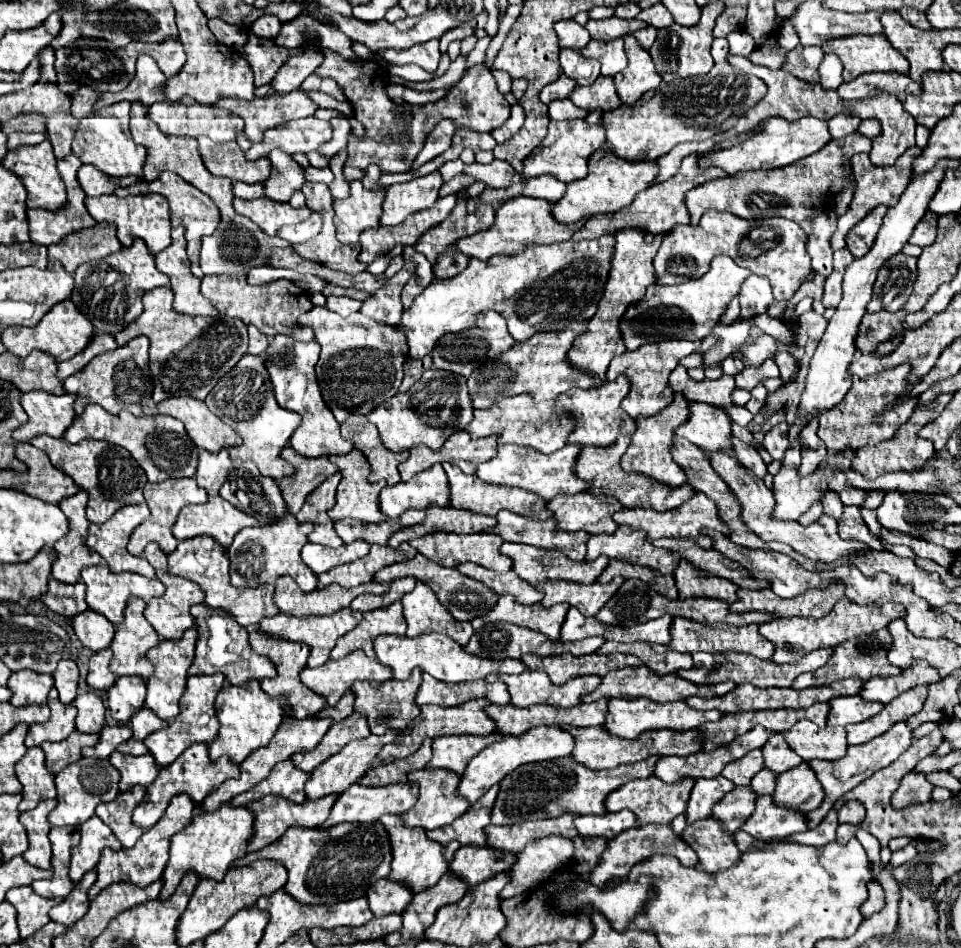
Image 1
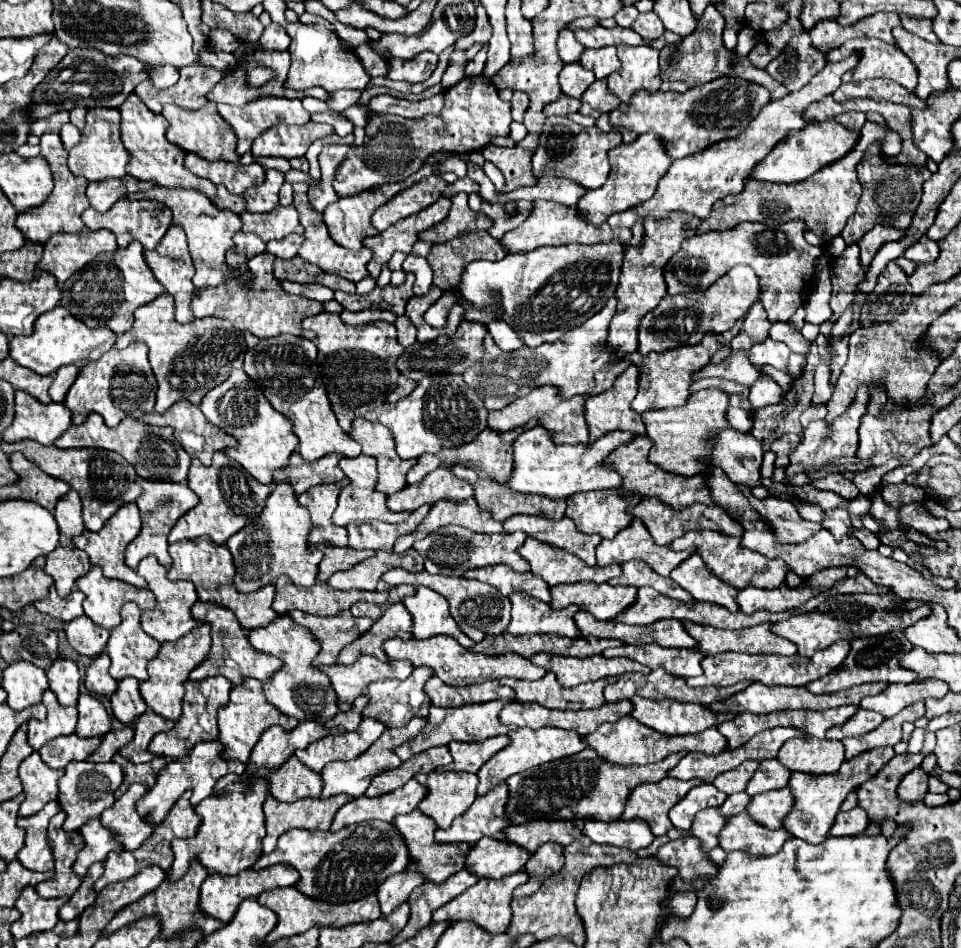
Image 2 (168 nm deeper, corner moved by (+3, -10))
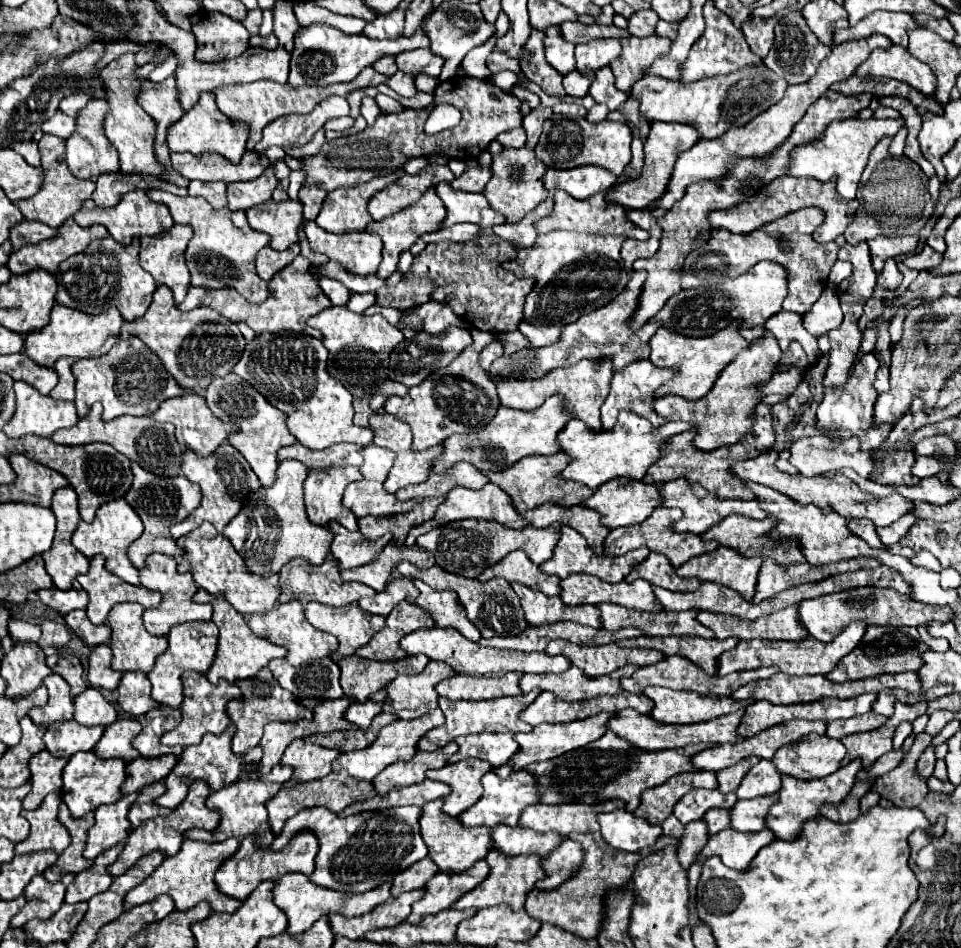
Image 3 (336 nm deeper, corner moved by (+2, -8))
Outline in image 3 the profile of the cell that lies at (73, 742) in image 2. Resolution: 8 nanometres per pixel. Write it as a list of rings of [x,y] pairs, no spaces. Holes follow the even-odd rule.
[[[76,720],[64,722],[56,726],[56,730],[48,730],[44,734],[46,750],[56,756],[68,760],[76,752],[90,752],[96,742],[102,738],[102,726],[80,726]]]

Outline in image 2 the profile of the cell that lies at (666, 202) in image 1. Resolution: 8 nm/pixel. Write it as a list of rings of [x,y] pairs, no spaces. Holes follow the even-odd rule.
[[[855,52],[841,62],[829,62],[823,68],[823,72],[819,72],[811,80],[811,84],[803,86],[799,92],[791,92],[785,98],[779,98],[779,100],[773,100],[771,104],[767,104],[759,112],[759,116],[755,120],[751,120],[747,130],[743,130],[739,136],[721,140],[719,144],[711,144],[711,148],[705,148],[703,152],[699,152],[695,156],[673,160],[667,174],[659,180],[655,196],[638,207],[639,213],[642,216],[665,218],[671,210],[685,210],[685,212],[695,214],[699,218],[707,218],[711,214],[715,200],[723,200],[727,196],[735,196],[735,194],[743,192],[747,180],[751,178],[751,168],[755,168],[755,164],[759,164],[759,160],[763,160],[767,156],[767,152],[771,152],[771,148],[775,148],[775,144],[787,140],[791,130],[805,128],[805,124],[807,124],[803,120],[805,108],[811,102],[835,92],[841,86],[841,76],[847,70],[855,68],[855,62],[859,62],[859,54],[855,54]]]

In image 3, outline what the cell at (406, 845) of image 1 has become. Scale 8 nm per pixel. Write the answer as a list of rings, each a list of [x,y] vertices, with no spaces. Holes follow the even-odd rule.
[[[432,800],[422,808],[420,814],[420,832],[422,838],[428,846],[428,856],[432,862],[436,862],[436,866],[442,872],[464,872],[468,870],[468,866],[472,866],[474,862],[486,858],[486,854],[490,852],[490,832],[488,828],[462,828],[460,822],[456,818],[448,818],[448,814],[444,814],[440,810],[442,800]]]

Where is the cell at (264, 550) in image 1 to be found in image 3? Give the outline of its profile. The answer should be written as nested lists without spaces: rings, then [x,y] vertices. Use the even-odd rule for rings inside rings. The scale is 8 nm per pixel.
[[[284,460],[278,466],[278,478],[274,482],[274,486],[270,488],[260,488],[256,494],[250,494],[250,498],[256,498],[256,504],[252,506],[244,506],[240,510],[240,514],[224,528],[224,536],[232,542],[232,546],[236,548],[236,552],[244,558],[248,570],[252,574],[258,576],[270,576],[270,574],[278,574],[280,568],[284,564],[288,564],[294,558],[304,558],[308,564],[312,566],[320,566],[330,550],[330,542],[332,542],[332,534],[322,528],[322,526],[312,526],[308,522],[306,516],[306,506],[304,506],[304,494],[302,494],[302,484],[304,478],[308,476],[308,468],[296,460]]]

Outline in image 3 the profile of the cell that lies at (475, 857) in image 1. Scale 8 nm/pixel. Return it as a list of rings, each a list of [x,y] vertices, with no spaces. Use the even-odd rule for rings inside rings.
[[[496,826],[492,830],[492,850],[502,854],[518,856],[518,854],[538,854],[546,856],[560,844],[558,834],[532,834],[532,830],[520,830],[520,826]]]

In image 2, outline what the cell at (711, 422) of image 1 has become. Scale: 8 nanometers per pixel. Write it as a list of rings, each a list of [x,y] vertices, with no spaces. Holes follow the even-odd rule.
[[[727,428],[719,430],[719,434],[711,438],[711,444],[713,454],[709,462],[713,466],[723,468],[723,472],[737,484],[743,484],[747,488],[761,486],[763,448],[751,434]]]

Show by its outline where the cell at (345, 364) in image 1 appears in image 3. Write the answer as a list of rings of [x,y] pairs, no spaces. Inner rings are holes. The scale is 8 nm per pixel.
[[[330,306],[328,310],[322,310],[320,314],[308,318],[308,326],[318,328],[324,338],[324,346],[328,350],[328,370],[330,376],[334,376],[338,382],[350,390],[354,396],[354,424],[356,426],[368,426],[368,418],[376,414],[370,408],[370,396],[378,390],[378,386],[386,380],[390,380],[388,370],[388,358],[390,352],[396,348],[398,342],[404,340],[404,334],[400,328],[392,326],[382,316],[362,316],[346,310],[344,306]]]

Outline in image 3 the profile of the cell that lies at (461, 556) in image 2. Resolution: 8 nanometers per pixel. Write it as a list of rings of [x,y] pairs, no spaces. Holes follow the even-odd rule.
[[[458,520],[458,522],[450,522],[444,526],[438,526],[426,534],[422,534],[416,544],[422,546],[424,550],[434,554],[436,566],[440,566],[442,570],[448,570],[452,574],[458,576],[468,576],[474,578],[476,574],[480,574],[484,568],[500,562],[506,554],[514,552],[514,550],[524,550],[526,556],[534,562],[534,564],[542,564],[552,556],[552,548],[556,544],[556,538],[560,538],[560,522],[554,522],[548,528],[520,528],[520,530],[512,530],[512,528],[492,528],[490,522],[486,520]]]

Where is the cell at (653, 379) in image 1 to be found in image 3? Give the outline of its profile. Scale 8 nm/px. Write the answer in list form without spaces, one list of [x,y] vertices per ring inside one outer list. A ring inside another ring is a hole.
[[[726,326],[724,332],[718,332],[714,336],[708,336],[708,338],[684,338],[680,334],[668,334],[666,330],[658,328],[656,334],[650,339],[649,344],[651,347],[649,360],[655,366],[658,366],[658,368],[674,368],[676,370],[676,376],[668,384],[660,386],[654,392],[654,396],[662,398],[666,394],[678,394],[678,396],[688,398],[688,400],[700,400],[714,386],[716,374],[734,358],[734,354],[744,350],[744,346],[748,342],[738,334],[738,326]],[[658,344],[660,344],[660,352],[662,352],[666,362],[658,362]]]

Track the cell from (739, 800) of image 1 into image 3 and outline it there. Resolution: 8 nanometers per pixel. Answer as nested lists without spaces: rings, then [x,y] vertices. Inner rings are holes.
[[[702,818],[692,822],[692,824],[686,824],[686,832],[684,832],[680,846],[678,846],[678,858],[680,858],[684,868],[688,868],[698,858],[698,854],[706,846],[708,838],[710,838],[708,826]]]

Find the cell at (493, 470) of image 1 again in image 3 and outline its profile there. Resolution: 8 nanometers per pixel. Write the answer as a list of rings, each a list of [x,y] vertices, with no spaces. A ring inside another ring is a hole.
[[[622,410],[618,414],[618,422],[610,432],[596,432],[592,434],[584,422],[570,420],[560,432],[558,432],[558,444],[566,456],[570,456],[568,466],[558,472],[560,480],[574,480],[580,482],[592,490],[602,486],[604,482],[612,478],[634,478],[640,480],[648,466],[656,462],[660,456],[660,446],[666,438],[680,434],[684,430],[690,430],[688,422],[666,422],[660,428],[654,428],[646,418],[640,418],[632,412]]]

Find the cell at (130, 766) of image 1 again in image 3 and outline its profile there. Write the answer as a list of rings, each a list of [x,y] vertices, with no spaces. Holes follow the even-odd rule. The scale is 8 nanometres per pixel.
[[[166,754],[166,756],[158,756],[158,758],[136,758],[130,760],[128,766],[128,776],[126,782],[122,784],[122,794],[134,794],[138,792],[144,784],[150,782],[158,782],[164,780],[168,776],[168,772],[172,770],[172,766],[178,762],[176,756]]]

